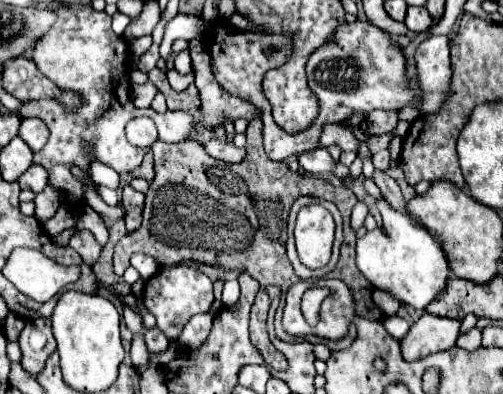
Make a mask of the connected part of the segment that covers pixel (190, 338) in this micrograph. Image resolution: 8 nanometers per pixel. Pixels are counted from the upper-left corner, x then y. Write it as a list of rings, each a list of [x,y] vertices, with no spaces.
[[[197,314],[197,316],[193,316],[189,320],[189,324],[183,328],[178,343],[190,350],[199,348],[209,336],[211,322],[213,322],[213,314]]]

